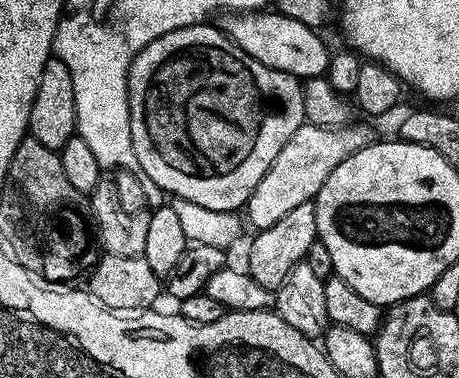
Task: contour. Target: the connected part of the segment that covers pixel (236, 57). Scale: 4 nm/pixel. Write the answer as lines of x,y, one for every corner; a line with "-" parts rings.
198,22
171,30
159,38
155,38
141,51
131,62
129,67
129,113
131,114
131,142
133,153
139,162
143,176
146,176
157,188
170,192
170,197
190,200
199,206
207,207
209,210
234,212
244,209
248,205
255,186
267,174
271,162
279,158
279,150
287,146
287,138
299,130
301,124
306,123
305,111
303,110
303,84
296,76
271,70
263,66
263,62
255,62
251,54
244,52
232,38
226,36
220,27
209,25
209,22

